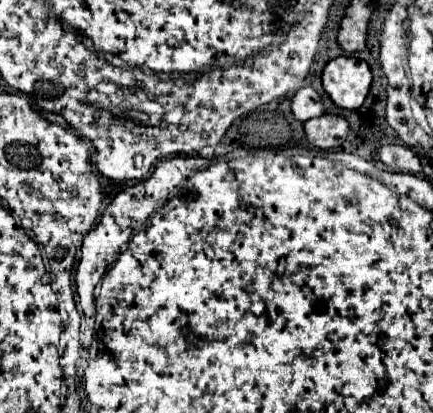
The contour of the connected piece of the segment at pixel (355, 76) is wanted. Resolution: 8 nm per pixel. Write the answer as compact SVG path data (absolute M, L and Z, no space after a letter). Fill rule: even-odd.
M353 56L333 58L323 70L323 88L341 108L359 108L369 94L371 82L371 68Z

